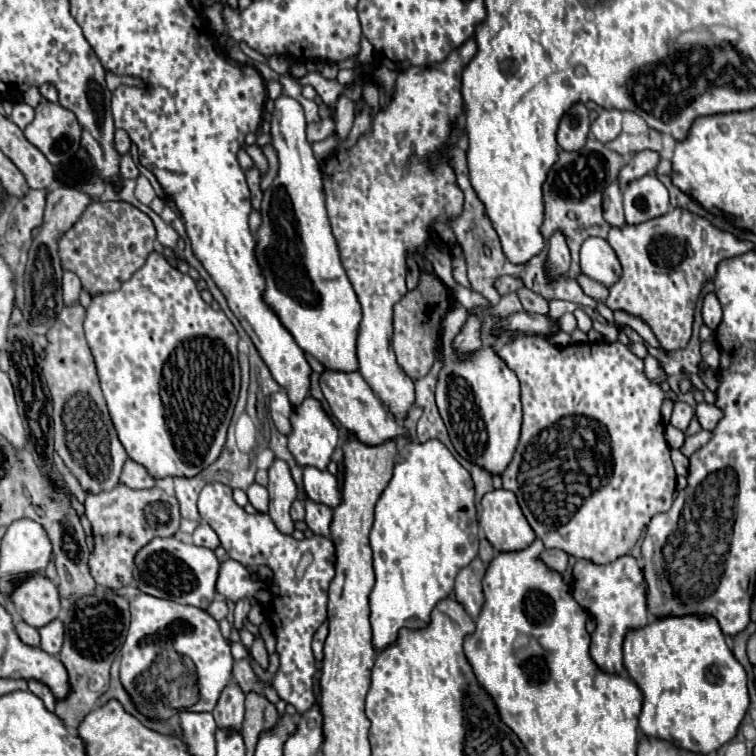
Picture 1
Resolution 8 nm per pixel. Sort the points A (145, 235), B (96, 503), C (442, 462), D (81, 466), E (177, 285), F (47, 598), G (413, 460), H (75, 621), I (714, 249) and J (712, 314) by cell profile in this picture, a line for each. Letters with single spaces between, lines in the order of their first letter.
A
B
C G
D
E
F
H
I
J

